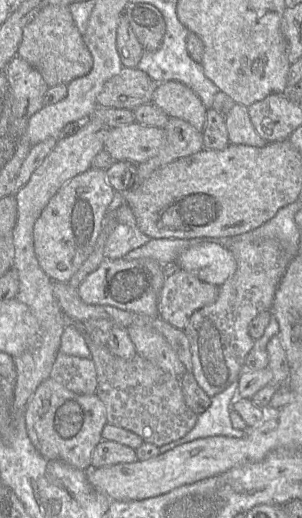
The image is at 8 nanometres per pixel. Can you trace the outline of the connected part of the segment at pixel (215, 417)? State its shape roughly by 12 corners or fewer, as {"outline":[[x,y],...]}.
{"outline":[[237,382],[211,397],[209,408],[184,437],[159,447],[212,436],[243,437],[229,418]]}

